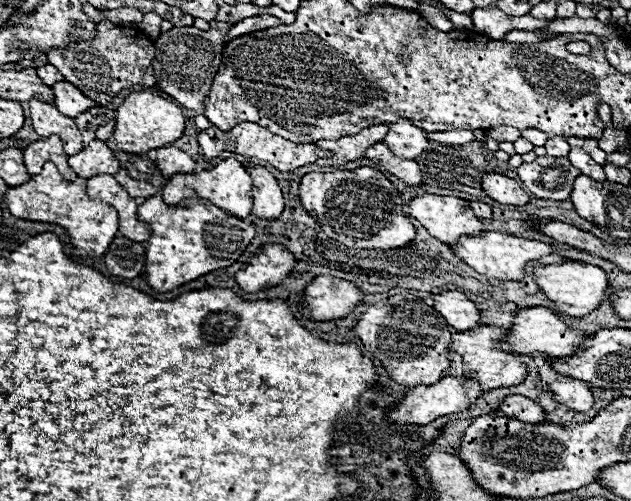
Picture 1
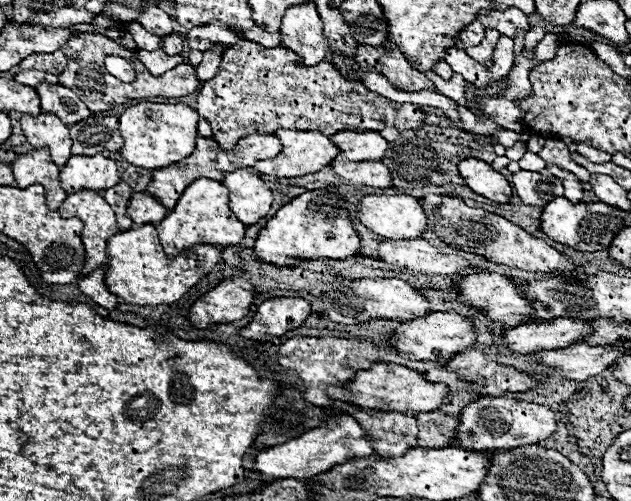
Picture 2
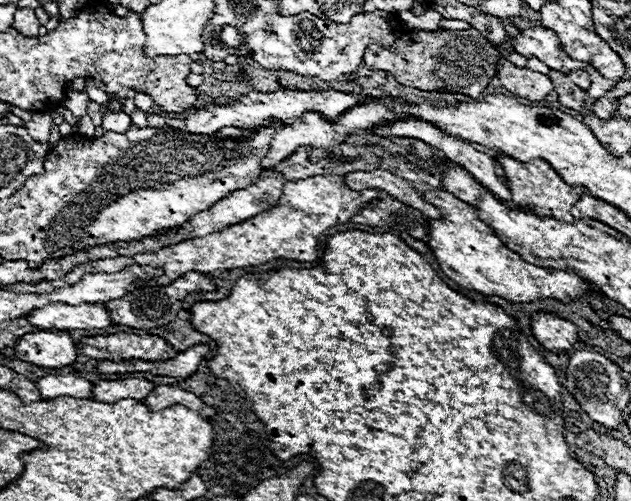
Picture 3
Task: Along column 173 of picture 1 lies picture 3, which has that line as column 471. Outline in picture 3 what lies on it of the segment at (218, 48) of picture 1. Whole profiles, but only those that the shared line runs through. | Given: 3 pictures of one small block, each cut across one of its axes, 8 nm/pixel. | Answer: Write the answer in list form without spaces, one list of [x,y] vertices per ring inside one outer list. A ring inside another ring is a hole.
[[[412,30],[402,36],[394,48],[384,48],[378,44],[370,44],[364,54],[364,62],[378,70],[392,74],[400,84],[420,88],[420,90],[436,90],[436,92],[458,92],[470,98],[480,98],[486,84],[496,74],[496,62],[500,52],[494,50],[488,40],[476,30],[446,30],[446,32],[422,32]]]

